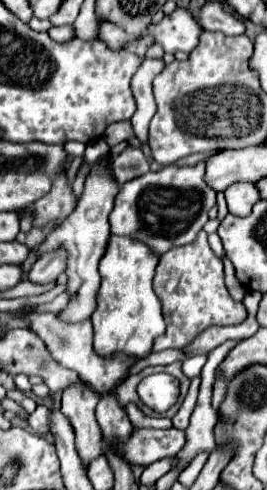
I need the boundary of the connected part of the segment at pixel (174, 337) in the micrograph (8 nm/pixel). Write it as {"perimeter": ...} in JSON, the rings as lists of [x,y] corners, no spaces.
{"perimeter":[[[201,231],[197,239],[183,247],[173,247],[163,253],[153,279],[155,295],[159,295],[163,317],[167,329],[155,339],[153,351],[163,351],[169,347],[185,347],[197,333],[209,325],[237,325],[247,319],[247,309],[243,303],[231,299],[223,283],[223,263],[215,257],[207,243],[207,233]]]}

